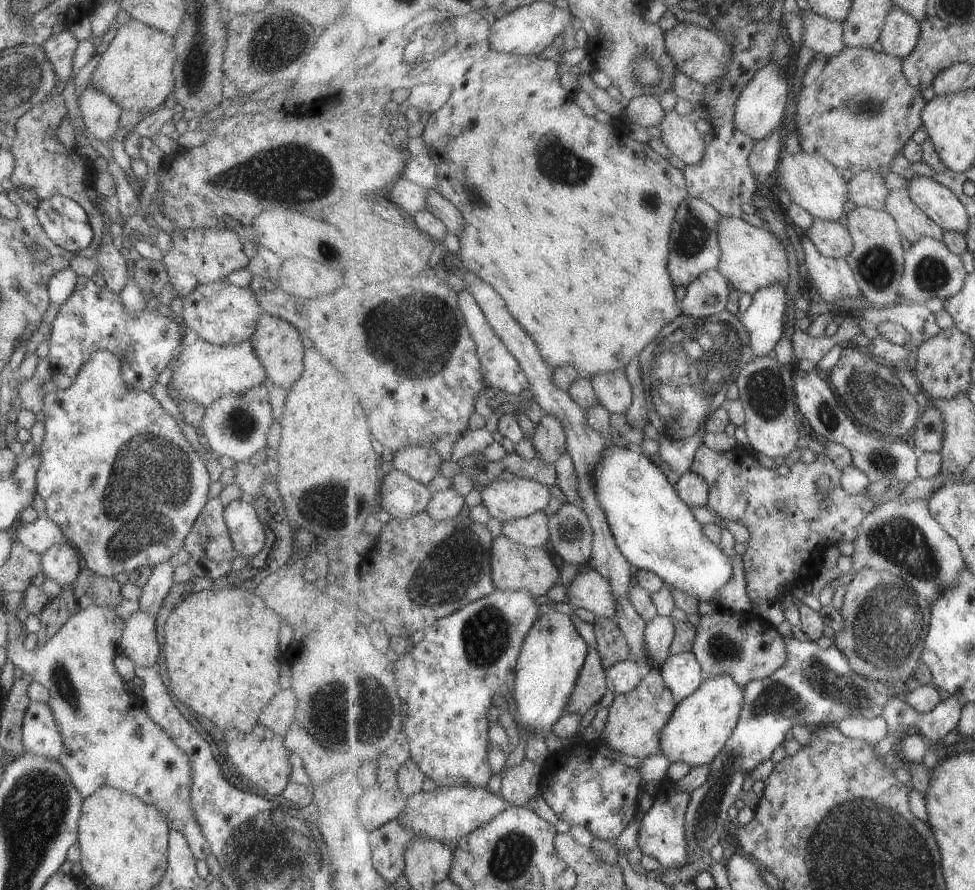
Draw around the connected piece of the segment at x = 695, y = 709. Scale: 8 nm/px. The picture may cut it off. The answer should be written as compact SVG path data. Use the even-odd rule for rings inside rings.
M732 676L707 677L702 688L679 704L672 720L664 726L662 753L672 762L686 762L692 768L714 762L738 728L744 704L746 688L742 688Z

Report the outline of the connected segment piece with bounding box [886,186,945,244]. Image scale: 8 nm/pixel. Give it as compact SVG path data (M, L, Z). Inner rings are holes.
M907 186L892 191L886 209L896 217L903 234L913 244L918 244L924 236L945 238L944 228L912 200Z

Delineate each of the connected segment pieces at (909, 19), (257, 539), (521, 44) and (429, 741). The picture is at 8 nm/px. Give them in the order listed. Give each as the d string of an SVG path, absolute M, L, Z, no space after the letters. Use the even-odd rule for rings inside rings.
M895 5L881 38L885 51L898 58L908 58L920 44L922 26L921 21L908 14L904 8Z
M240 499L235 500L225 506L224 520L237 556L248 559L262 550L266 532L254 506Z
M536 1L531 5L523 6L514 10L512 14L497 19L492 24L490 40L492 40L492 49L500 52L513 52L518 55L540 56L550 44L556 42L558 36L563 35L564 30L570 26L575 15L570 9L562 9L555 6L554 3Z
M497 588L494 594L486 598L482 598L465 606L462 610L455 612L454 614L446 616L446 618L440 619L436 625L425 630L425 638L420 641L417 646L409 650L395 662L396 664L396 676L398 676L398 682L400 682L400 696L404 698L405 704L408 704L408 718L406 718L405 726L410 740L412 740L412 754L414 760L422 766L422 770L428 774L436 783L438 787L455 787L466 786L474 784L474 786L488 786L492 776L494 776L494 770L490 766L490 758L488 758L488 746L490 746L490 721L499 722L498 716L502 714L504 710L501 707L496 707L492 703L492 697L495 694L505 696L511 694L513 697L516 694L516 675L518 665L520 664L520 656L522 656L524 643L527 641L528 634L531 633L532 628L541 617L540 605L542 600L532 592L528 590L502 590Z

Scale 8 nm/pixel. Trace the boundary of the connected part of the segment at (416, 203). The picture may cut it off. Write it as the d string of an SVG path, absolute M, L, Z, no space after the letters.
M403 176L393 185L388 197L409 218L414 218L421 210L428 209L428 189Z

